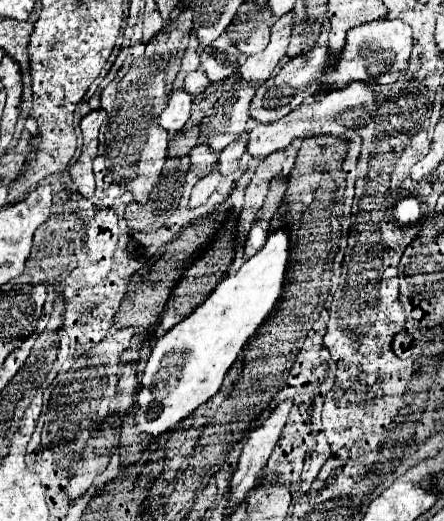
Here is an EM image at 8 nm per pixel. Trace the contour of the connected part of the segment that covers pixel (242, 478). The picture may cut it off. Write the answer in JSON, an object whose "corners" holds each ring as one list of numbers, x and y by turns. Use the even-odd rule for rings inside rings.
{"corners":[[291,399,280,402,272,414,257,429,251,431,251,435,243,447,241,459,237,463,237,469,231,477,233,505,237,505,237,501,241,501,241,497,245,497,245,493,249,493,249,489,253,489,253,485,257,483,261,469,269,461,271,451,281,437,281,429,287,421,292,406]]}

